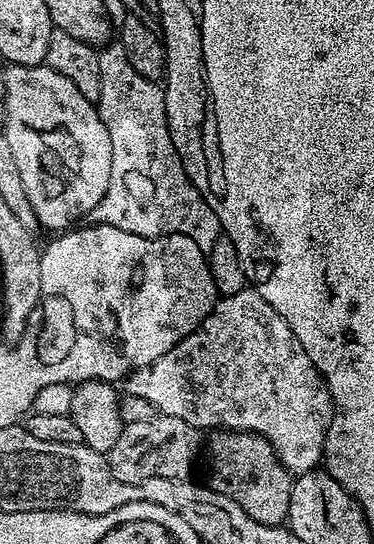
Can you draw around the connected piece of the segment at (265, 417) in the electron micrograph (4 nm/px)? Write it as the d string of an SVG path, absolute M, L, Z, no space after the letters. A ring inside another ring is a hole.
M250 287L237 291L237 295L219 297L215 302L215 306L207 314L207 318L188 337L181 339L169 351L165 351L165 355L157 358L152 365L131 370L125 378L125 392L129 395L137 395L138 398L151 403L156 414L172 417L173 419L185 419L185 423L189 423L194 429L200 431L256 433L257 436L263 437L270 443L275 454L281 459L281 463L292 475L307 473L320 468L323 460L323 444L331 426L331 417L335 414L335 406L331 403L331 393L327 389L327 384L317 371L317 367L309 359L305 347L301 347L301 343L297 343L289 323L285 323L285 319L281 319L281 315L277 315L277 311L273 311L273 307L269 307L269 303L265 303L265 299L261 299L259 292Z

